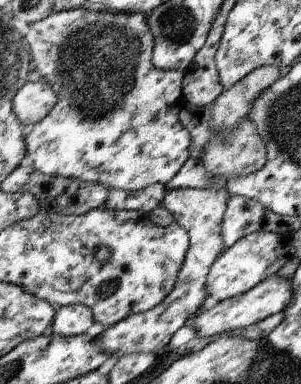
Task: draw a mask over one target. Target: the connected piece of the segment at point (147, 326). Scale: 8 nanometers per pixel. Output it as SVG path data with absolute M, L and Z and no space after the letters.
M226 187L220 189L180 188L167 189L161 206L167 208L174 216L174 222L187 229L191 237L191 246L186 252L185 262L178 274L174 290L151 310L127 316L121 322L112 325L95 338L100 342L102 349L110 356L121 358L133 353L155 353L167 346L173 334L195 316L201 308L205 298L209 296L209 272L218 256L223 252L223 237L221 236L221 220L227 208L227 200L231 197Z

